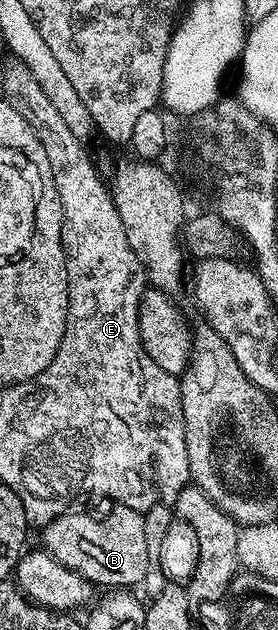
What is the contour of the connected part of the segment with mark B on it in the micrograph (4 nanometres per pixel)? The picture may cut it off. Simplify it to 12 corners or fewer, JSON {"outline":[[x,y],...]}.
{"outline":[[66,511],[44,552],[84,581],[137,587],[151,570],[145,519]]}

